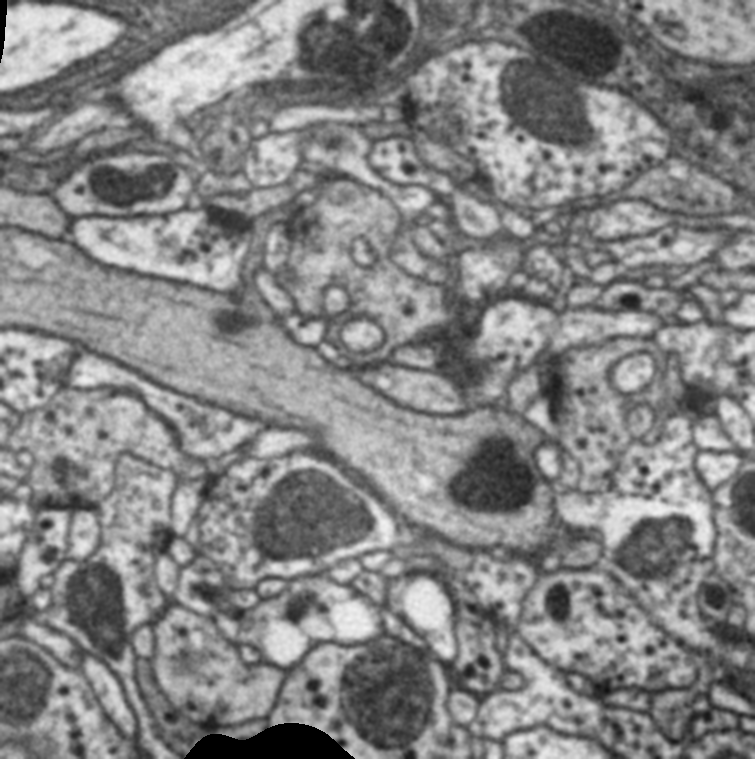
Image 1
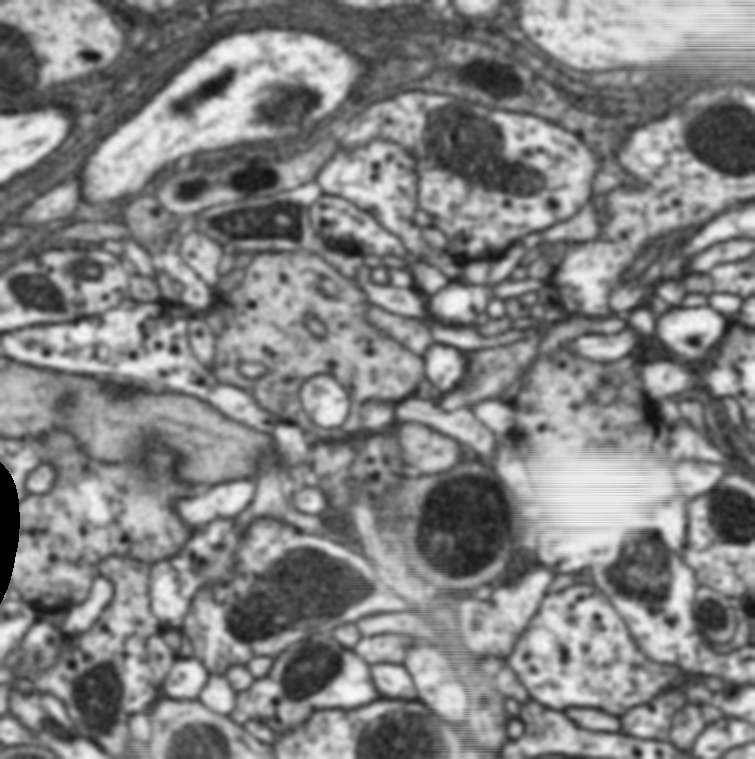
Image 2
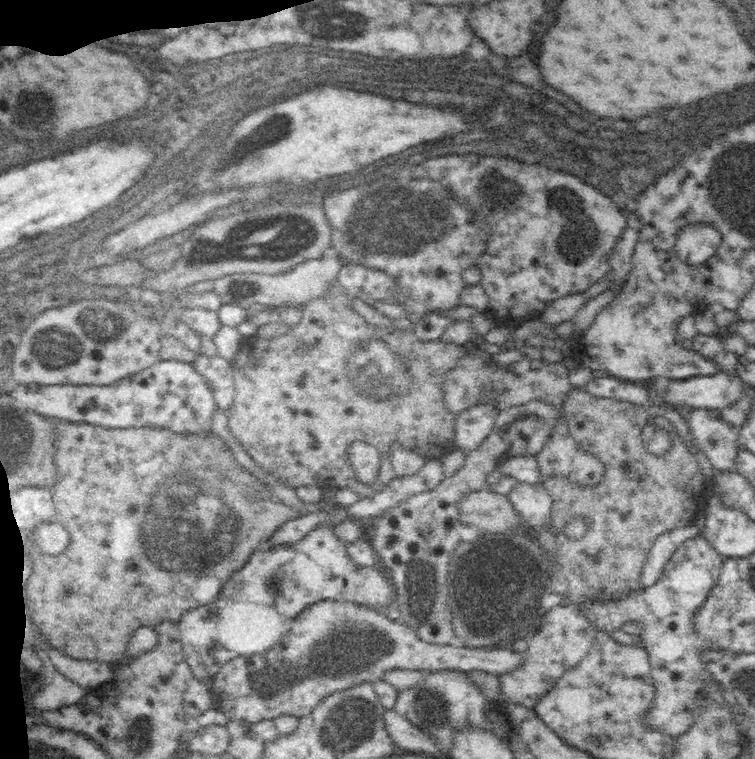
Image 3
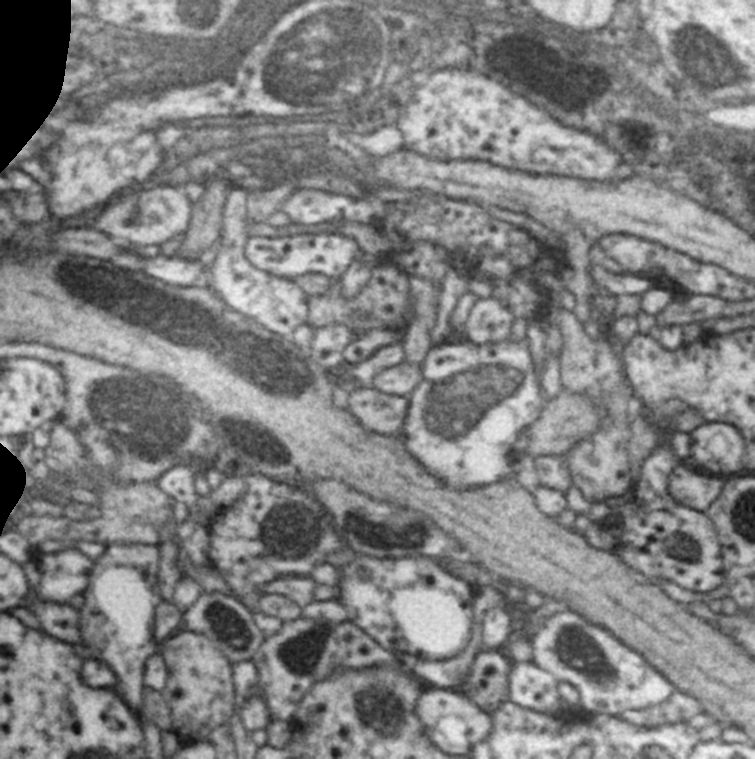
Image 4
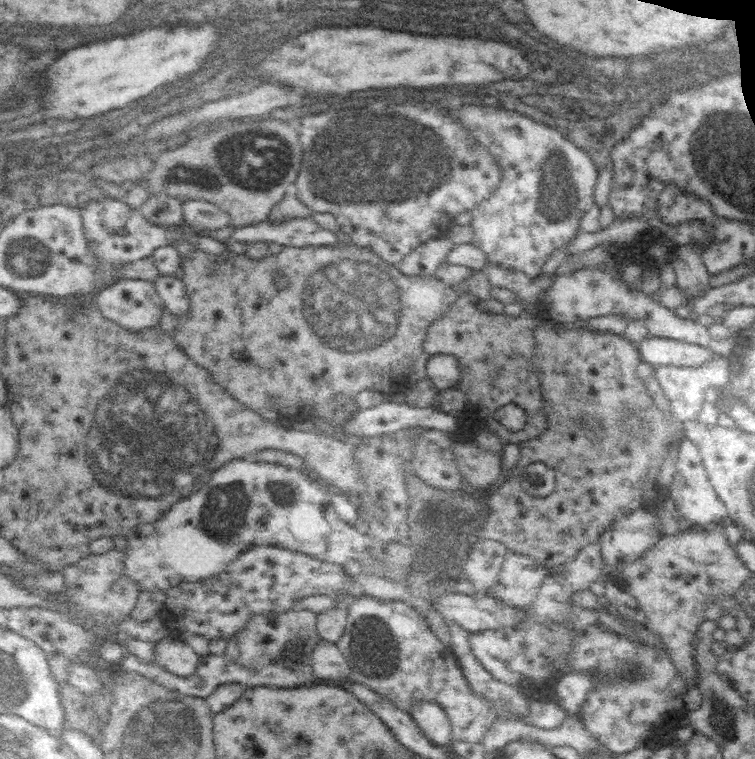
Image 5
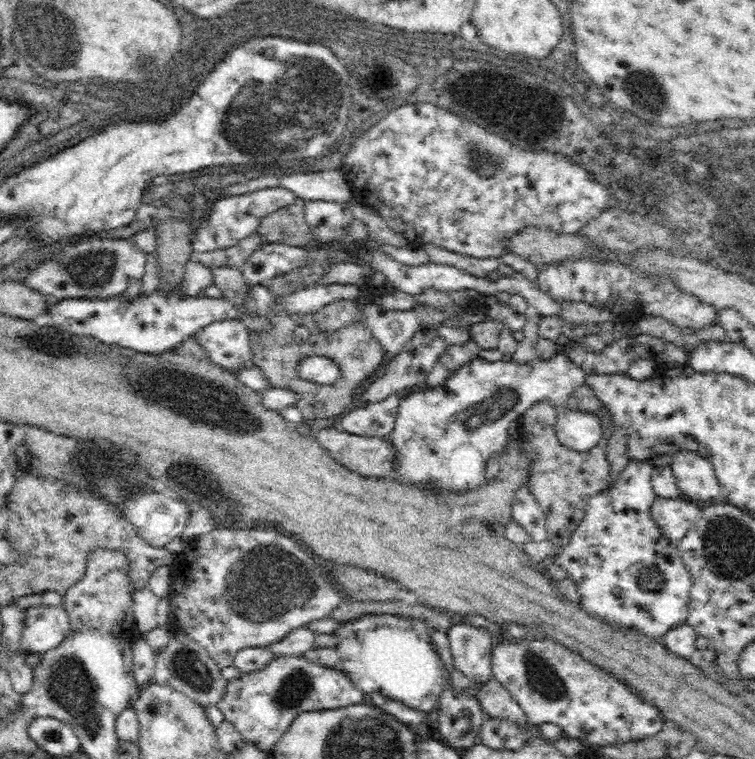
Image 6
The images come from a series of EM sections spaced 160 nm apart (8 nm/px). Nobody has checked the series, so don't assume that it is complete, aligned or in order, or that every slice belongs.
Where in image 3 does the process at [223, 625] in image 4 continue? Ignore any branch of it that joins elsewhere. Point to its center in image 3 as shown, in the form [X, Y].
[214, 739]

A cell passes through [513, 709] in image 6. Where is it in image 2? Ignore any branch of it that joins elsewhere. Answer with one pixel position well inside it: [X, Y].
[548, 732]

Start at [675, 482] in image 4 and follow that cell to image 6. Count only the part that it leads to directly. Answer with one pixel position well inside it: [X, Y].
[675, 518]

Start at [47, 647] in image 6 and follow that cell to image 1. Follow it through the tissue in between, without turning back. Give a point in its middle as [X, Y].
[85, 537]

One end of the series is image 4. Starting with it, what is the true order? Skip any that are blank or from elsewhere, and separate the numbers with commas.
4, 6, 1, 2, 3, 5

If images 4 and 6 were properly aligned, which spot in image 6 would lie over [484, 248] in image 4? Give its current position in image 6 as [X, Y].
[445, 294]

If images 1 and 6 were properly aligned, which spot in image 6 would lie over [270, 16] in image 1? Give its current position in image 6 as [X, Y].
[209, 87]

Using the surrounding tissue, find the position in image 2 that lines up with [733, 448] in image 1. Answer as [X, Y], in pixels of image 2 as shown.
[705, 463]

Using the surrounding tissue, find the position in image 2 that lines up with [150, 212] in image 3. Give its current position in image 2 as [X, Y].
[113, 152]

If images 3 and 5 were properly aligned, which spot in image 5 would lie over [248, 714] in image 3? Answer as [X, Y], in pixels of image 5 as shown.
[189, 638]

